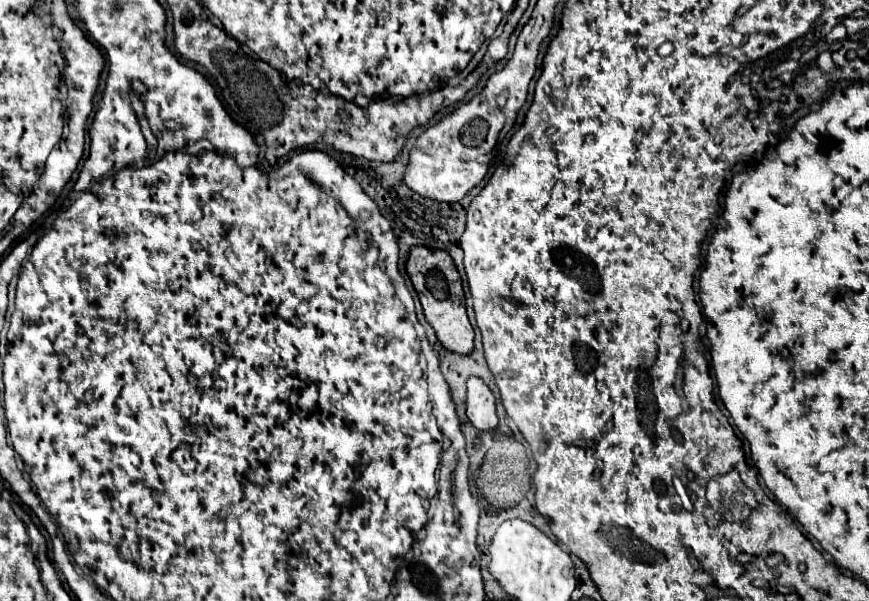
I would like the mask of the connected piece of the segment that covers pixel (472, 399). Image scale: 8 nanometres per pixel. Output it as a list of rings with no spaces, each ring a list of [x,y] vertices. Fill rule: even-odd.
[[[481,378],[467,380],[467,416],[477,430],[495,430],[499,420],[495,414],[495,396]]]

